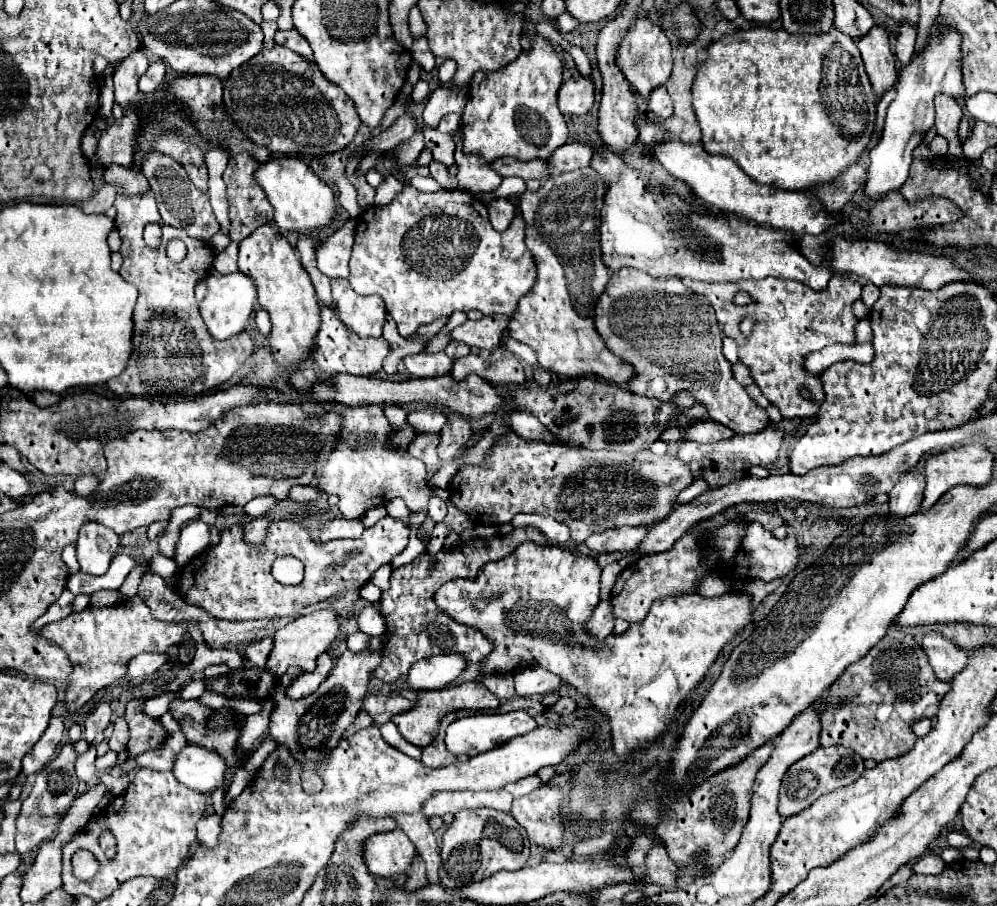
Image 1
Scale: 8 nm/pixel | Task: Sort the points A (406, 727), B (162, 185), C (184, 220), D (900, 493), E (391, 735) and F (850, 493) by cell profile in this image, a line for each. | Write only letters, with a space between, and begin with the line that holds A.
A
B C
D
E
F

